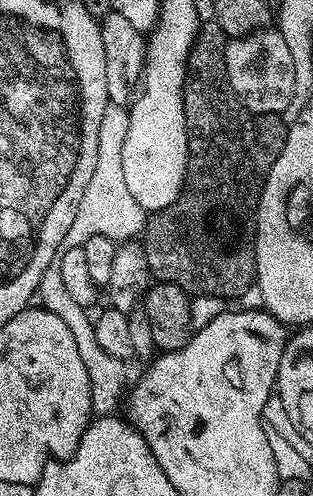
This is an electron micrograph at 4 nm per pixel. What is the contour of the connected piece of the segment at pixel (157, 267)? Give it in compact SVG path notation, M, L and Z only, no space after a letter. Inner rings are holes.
M208 20L196 31L196 39L188 53L188 64L184 75L184 115L186 116L186 136L188 137L188 177L184 179L184 187L180 190L178 200L166 208L155 211L145 221L142 235L146 262L149 264L149 272L156 282L169 282L175 286L181 286L190 296L204 295L206 297L220 297L227 300L239 300L242 292L254 284L256 277L256 209L260 207L260 201L256 194L260 194L260 178L264 178L264 170L268 170L268 162L276 162L276 150L282 150L284 145L284 132L287 125L282 118L275 114L255 114L250 112L240 103L236 93L230 88L230 80L226 76L226 64L224 53L228 47L228 38L222 32L222 28L214 20Z

